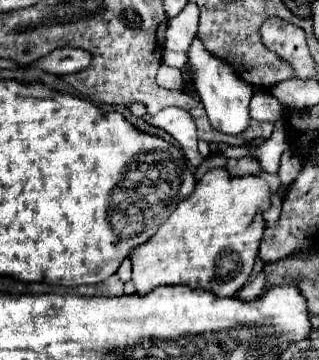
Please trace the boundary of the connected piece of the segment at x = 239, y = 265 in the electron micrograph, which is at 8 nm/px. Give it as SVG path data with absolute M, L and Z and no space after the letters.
M212 169L212 171L208 171L208 173L198 181L196 189L194 189L184 201L178 203L176 211L168 217L168 221L160 225L160 229L154 233L154 237L152 237L148 243L144 243L142 247L136 247L136 249L132 251L132 255L130 255L130 259L132 259L132 281L134 281L134 285L136 285L136 293L138 293L138 295L146 295L146 293L150 293L154 287L160 287L160 285L188 285L188 287L192 287L192 289L208 289L208 291L214 291L216 295L234 295L234 293L248 281L248 277L250 277L250 273L252 273L252 269L254 269L254 261L256 261L256 257L258 257L258 243L260 243L262 231L266 229L266 221L264 221L262 213L270 207L270 195L272 195L272 193L270 193L268 183L266 183L262 177L258 177L258 175L240 175L240 177L234 177L234 175L230 175L226 169Z

